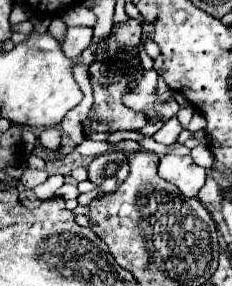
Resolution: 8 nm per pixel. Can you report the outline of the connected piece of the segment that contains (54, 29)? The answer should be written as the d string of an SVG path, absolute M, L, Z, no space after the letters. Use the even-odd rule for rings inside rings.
M53 18L53 22L49 24L49 30L47 30L47 34L51 34L59 44L63 44L63 38L65 38L65 30L67 30L67 26L65 26L65 22L61 20L61 18Z

